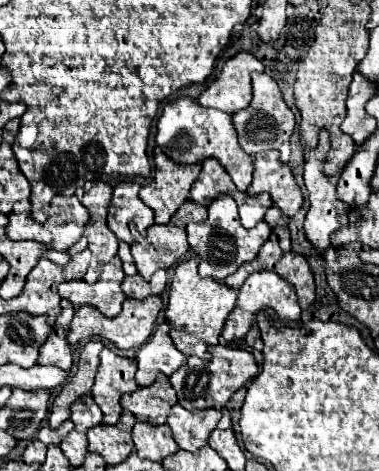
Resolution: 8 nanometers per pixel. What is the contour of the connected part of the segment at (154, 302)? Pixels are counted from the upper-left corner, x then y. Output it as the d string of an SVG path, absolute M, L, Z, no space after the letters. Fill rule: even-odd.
M150 296L146 300L124 300L122 302L122 312L116 316L116 318L104 318L98 310L94 310L92 306L82 306L74 312L74 318L72 318L72 324L66 332L66 342L70 346L82 342L82 340L88 340L88 338L106 338L110 340L116 348L120 350L128 350L128 348L136 348L136 346L142 346L152 330L154 330L154 322L158 318L158 312L162 310L162 300L158 296Z

